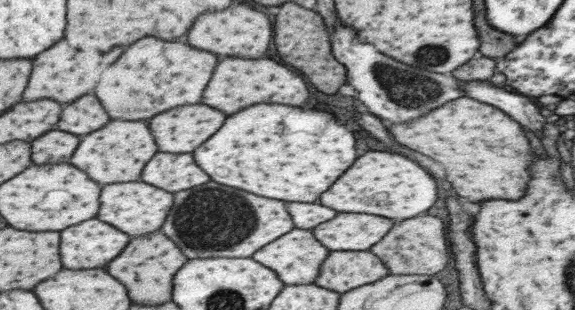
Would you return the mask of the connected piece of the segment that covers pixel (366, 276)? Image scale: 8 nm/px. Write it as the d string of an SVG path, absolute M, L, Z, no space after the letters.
M329 251L322 263L316 286L344 294L347 290L376 282L388 274L386 266L372 252Z

